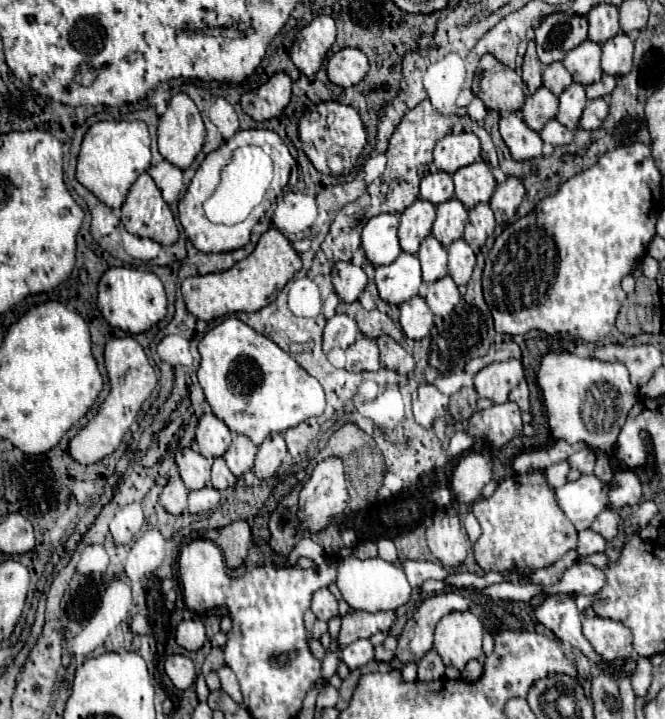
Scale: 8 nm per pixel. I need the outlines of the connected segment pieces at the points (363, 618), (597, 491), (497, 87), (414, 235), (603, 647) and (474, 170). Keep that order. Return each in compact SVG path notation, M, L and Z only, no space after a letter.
M350 610L348 614L342 616L342 628L336 638L338 648L346 648L358 638L370 638L378 630L388 632L390 626L394 624L394 612L360 612L360 610Z
M590 474L556 488L556 500L576 530L586 530L602 510L610 508L608 492L610 484Z
M488 54L480 60L480 72L474 78L474 94L486 108L496 112L516 112L526 98L522 78Z
M416 200L400 214L398 238L400 238L400 248L404 252L410 254L418 252L420 242L430 234L434 216L436 216L436 208L428 200Z
M600 616L582 618L582 630L584 630L584 636L590 640L590 644L596 648L596 652L600 652L600 656L604 658L624 660L624 656L634 654L634 648L630 642L632 634L620 622L606 620Z
M480 160L456 170L454 186L456 186L456 198L466 208L474 208L476 204L488 202L492 198L496 180L492 176L490 166L484 160Z

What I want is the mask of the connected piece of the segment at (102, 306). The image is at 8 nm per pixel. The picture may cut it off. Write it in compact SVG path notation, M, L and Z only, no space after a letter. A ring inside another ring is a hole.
M124 266L108 268L98 282L98 310L110 326L130 334L138 334L152 328L166 316L166 292L160 278L152 272Z

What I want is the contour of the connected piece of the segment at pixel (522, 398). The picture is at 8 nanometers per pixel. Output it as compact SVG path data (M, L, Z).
M522 380L512 392L510 392L510 400L514 400L520 406L521 412L529 411L530 409L530 393L526 386L526 380Z

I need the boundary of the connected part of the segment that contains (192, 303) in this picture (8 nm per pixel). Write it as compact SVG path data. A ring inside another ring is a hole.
M270 228L268 232L262 234L254 252L248 258L240 260L240 264L234 264L230 270L186 278L182 282L182 296L186 310L204 322L222 318L232 312L256 312L268 306L270 296L274 292L280 292L300 268L302 262L298 252L290 246L290 242L284 238L282 232Z

